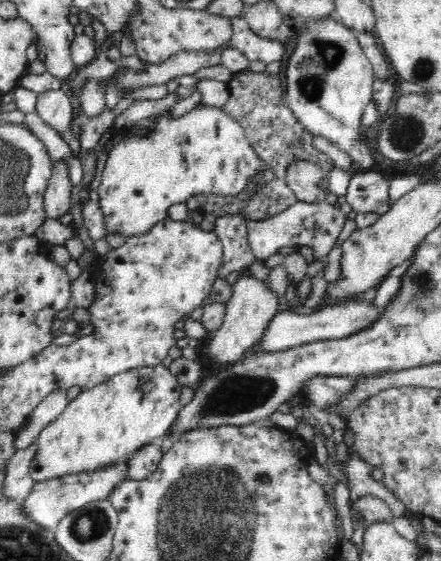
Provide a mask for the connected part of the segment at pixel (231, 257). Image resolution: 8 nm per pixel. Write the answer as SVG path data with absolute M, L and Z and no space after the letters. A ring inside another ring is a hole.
M234 213L230 219L218 217L215 221L214 233L218 237L224 235L222 239L228 239L223 243L223 260L218 270L218 277L222 279L232 271L242 270L257 260L247 243L246 225L240 219L242 217L236 217ZM222 229L228 233L220 233Z

